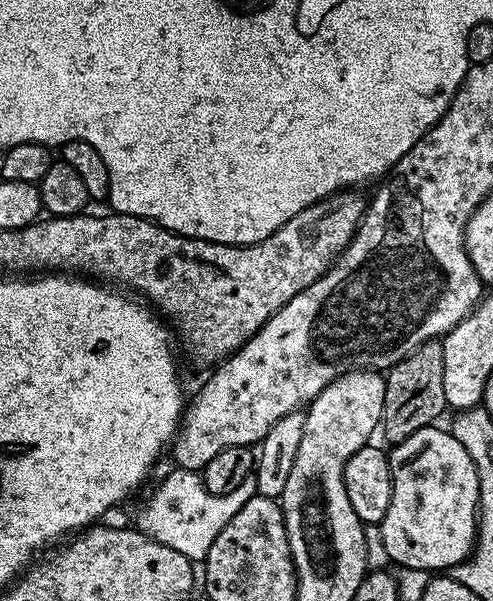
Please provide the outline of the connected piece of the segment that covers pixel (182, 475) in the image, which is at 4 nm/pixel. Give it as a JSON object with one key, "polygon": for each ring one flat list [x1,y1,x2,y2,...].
{"polygon":[[173,468,173,473,157,487,148,501,148,506,136,517,136,525,141,534,152,541,166,543,166,547,174,547,174,551,182,551,194,563,203,562,210,551,210,543,214,543,230,519,249,504,251,497,257,496,256,478,250,476,244,480,242,487,234,487,224,497,199,495,192,497,192,485,188,482,189,470]]}

